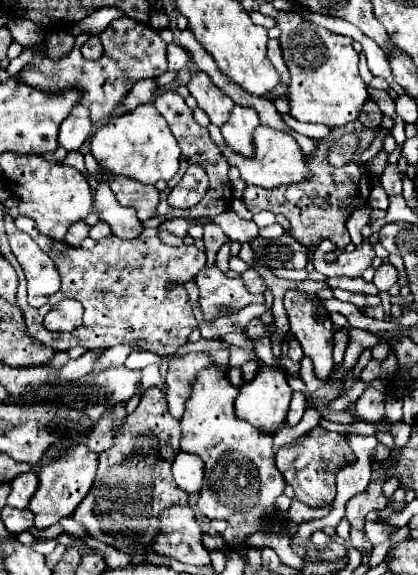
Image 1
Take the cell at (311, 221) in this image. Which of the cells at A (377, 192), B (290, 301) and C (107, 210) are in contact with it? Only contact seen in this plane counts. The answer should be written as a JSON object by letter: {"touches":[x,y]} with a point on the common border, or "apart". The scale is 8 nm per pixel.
{"A":{"touches":[369,191]},"B":"apart","C":"apart"}

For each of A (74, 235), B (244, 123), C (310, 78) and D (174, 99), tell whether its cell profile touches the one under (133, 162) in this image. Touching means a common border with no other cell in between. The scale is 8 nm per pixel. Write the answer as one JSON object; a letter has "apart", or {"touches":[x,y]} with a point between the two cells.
{"A":"apart","B":"apart","C":"apart","D":{"touches":[173,135]}}

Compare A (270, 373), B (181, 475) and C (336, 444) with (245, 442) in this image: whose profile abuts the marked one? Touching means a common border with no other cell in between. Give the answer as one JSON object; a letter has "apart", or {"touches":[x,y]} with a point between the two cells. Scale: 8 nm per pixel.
{"A":{"touches":[239,417]},"B":{"touches":[203,466]},"C":{"touches":[275,464]}}

